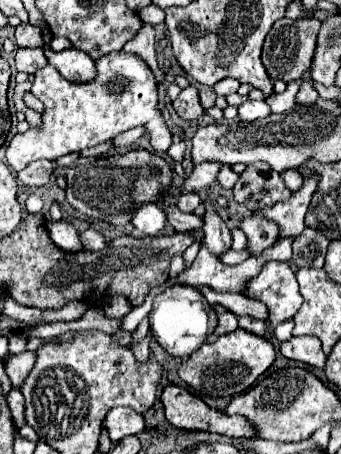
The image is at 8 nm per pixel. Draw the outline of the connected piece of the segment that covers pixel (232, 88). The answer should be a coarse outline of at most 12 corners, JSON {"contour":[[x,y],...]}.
{"contour":[[224,78],[212,88],[218,96],[238,92],[240,82]]}

